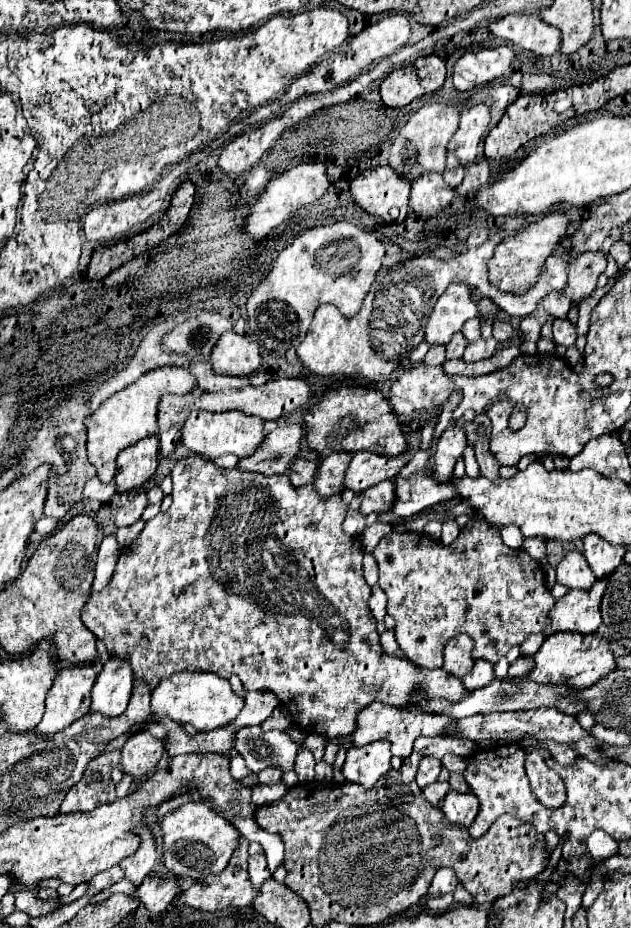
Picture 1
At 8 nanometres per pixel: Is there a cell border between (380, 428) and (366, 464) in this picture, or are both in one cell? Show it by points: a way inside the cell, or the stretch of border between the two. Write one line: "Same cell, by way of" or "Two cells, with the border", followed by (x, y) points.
Two cells, with the border (352, 454), (370, 451), (372, 454), (397, 458), (399, 455), (405, 454), (405, 451), (408, 451), (405, 434)

